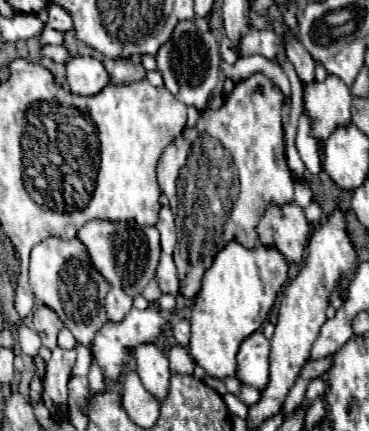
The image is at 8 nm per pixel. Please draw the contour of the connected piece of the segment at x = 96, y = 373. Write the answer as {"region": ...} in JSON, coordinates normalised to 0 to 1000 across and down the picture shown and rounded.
{"region":[[[247,842],[241,889],[247,889],[247,912],[252,912],[252,916],[268,916],[268,912],[279,912],[279,907],[290,903],[290,898],[285,898],[279,865],[274,865],[274,856],[263,856],[263,847],[257,847],[257,842]]]}

